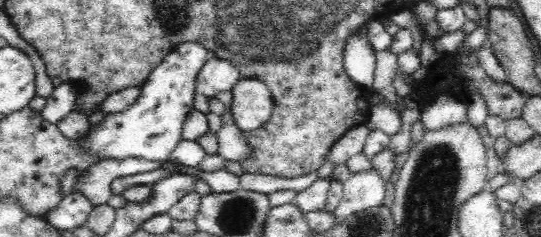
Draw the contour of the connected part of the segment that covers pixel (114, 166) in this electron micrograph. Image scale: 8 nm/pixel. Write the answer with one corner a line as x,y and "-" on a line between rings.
140,157
100,160
83,170
76,188
94,206
109,204
109,199
113,196
112,183
117,177
146,173
163,167
164,164
179,166
179,163
171,161
155,162

